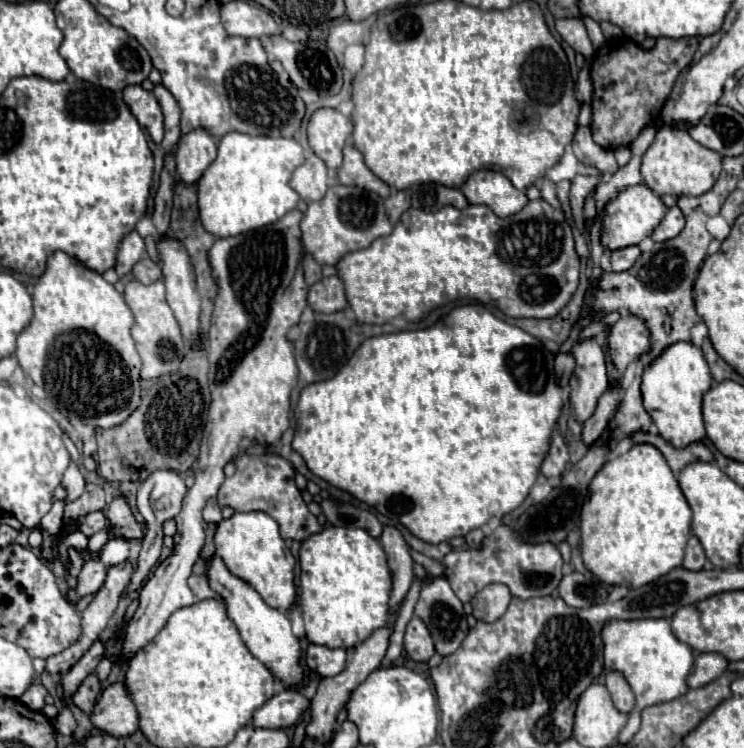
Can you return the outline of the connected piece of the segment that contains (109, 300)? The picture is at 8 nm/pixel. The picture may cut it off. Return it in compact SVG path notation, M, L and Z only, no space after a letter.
M52 252L44 274L34 284L32 292L34 316L18 336L16 358L22 370L34 384L46 390L46 398L60 410L78 414L86 424L110 428L120 424L140 404L140 356L134 348L130 328L134 316L124 302L124 296L102 278L102 274L86 268L76 258L64 252Z

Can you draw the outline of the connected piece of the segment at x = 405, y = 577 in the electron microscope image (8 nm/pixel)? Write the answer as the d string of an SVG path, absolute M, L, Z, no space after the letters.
M384 526L382 538L380 538L384 552L388 556L388 568L392 574L392 592L390 592L390 610L396 612L402 602L406 600L406 594L410 590L410 584L414 580L412 572L412 558L408 552L408 544L404 542L402 534L396 528Z

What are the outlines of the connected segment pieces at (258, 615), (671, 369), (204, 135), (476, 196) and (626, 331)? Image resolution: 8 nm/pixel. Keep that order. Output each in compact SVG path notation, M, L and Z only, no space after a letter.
M210 556L208 564L206 564L206 578L210 588L224 600L226 604L226 612L230 616L230 620L236 624L244 644L248 646L248 650L262 662L266 664L266 668L280 678L286 684L298 684L302 682L302 666L300 666L300 644L298 638L292 634L290 630L290 620L286 616L284 610L276 610L272 606L268 606L262 596L242 578L234 576L226 564L222 562L222 558L218 556Z
M692 342L670 344L642 374L642 400L644 408L654 420L660 436L674 448L700 442L704 432L702 422L702 394L712 386L712 376L704 352Z
M196 128L178 140L176 168L178 176L186 184L194 184L198 176L214 162L216 140L206 128Z
M476 170L460 190L470 204L488 206L500 218L520 212L528 202L524 192L516 190L506 176L494 170Z
M624 316L608 330L610 360L618 372L650 348L650 332L638 316Z

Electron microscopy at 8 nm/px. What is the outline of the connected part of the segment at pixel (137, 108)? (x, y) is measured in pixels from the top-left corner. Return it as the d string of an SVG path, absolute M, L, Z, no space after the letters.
M126 86L124 100L130 112L140 122L140 126L144 126L152 136L152 140L160 146L164 138L164 118L162 118L162 110L156 96L144 90L142 86Z

